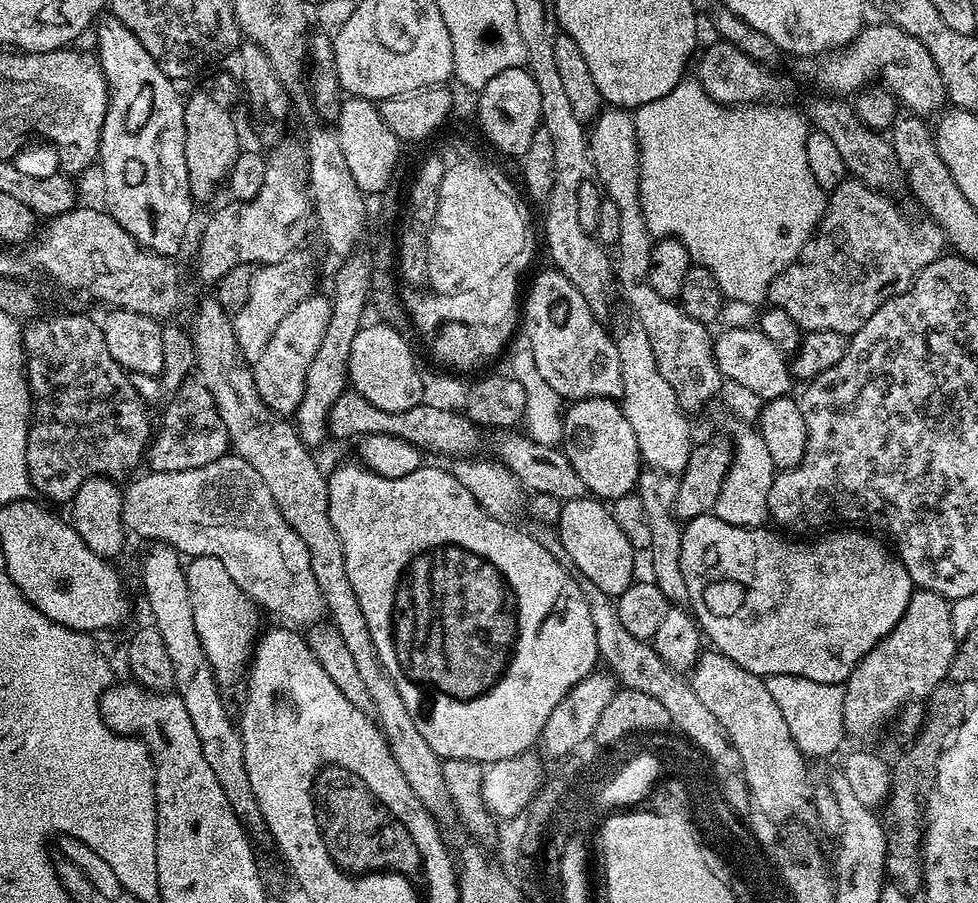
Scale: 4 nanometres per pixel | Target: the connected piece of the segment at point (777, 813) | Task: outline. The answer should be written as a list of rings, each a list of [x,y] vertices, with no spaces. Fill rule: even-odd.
[[[717,650],[709,651],[701,651],[696,663],[692,665],[690,683],[694,694],[698,694],[698,699],[712,711],[714,718],[718,718],[718,722],[722,722],[722,730],[726,730],[728,741],[732,743],[734,750],[738,750],[739,771],[748,784],[752,803],[759,812],[763,812],[773,822],[788,820],[791,816],[804,816],[807,812],[811,813],[814,808],[814,784],[813,781],[808,781],[808,772],[804,769],[806,757],[798,750],[794,738],[790,738],[786,718],[782,718],[782,713],[778,711],[767,683],[761,677],[738,666],[723,653]]]

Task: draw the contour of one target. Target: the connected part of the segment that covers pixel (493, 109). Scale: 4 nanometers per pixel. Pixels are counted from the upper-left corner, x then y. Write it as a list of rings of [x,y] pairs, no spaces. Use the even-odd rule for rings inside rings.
[[[527,67],[511,68],[510,70],[502,70],[502,74],[498,74],[494,78],[490,78],[490,82],[486,82],[484,88],[479,89],[476,100],[476,120],[480,123],[480,132],[497,148],[500,152],[505,152],[508,156],[519,158],[526,154],[526,150],[530,147],[530,141],[534,138],[534,134],[542,126],[540,115],[542,114],[542,94],[538,94],[538,82],[532,77]]]

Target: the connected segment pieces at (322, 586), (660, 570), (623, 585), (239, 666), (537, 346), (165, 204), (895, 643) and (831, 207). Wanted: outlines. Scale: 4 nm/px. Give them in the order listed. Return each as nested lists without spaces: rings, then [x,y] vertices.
[[[208,298],[197,306],[196,313],[192,316],[190,335],[196,351],[195,371],[200,371],[199,379],[214,398],[218,414],[228,431],[231,451],[250,462],[254,470],[258,470],[282,518],[286,518],[294,534],[298,534],[298,538],[306,542],[306,550],[310,554],[310,570],[314,570],[318,590],[322,590],[327,619],[338,630],[338,634],[342,634],[346,650],[350,650],[354,657],[358,675],[362,677],[362,683],[366,685],[366,691],[374,701],[374,719],[380,726],[384,741],[390,746],[390,754],[394,754],[394,762],[398,762],[398,770],[402,770],[402,776],[406,778],[406,782],[410,782],[410,790],[414,790],[418,802],[422,802],[422,806],[433,817],[453,819],[441,758],[434,754],[434,750],[430,750],[426,738],[422,738],[418,726],[414,726],[414,718],[410,718],[410,710],[406,710],[406,702],[402,702],[398,686],[390,682],[378,658],[378,650],[374,650],[370,628],[366,626],[366,618],[362,615],[362,608],[358,606],[358,594],[354,594],[354,586],[350,586],[350,578],[346,578],[346,558],[342,554],[342,542],[338,538],[338,530],[334,530],[334,522],[330,522],[326,472],[316,465],[311,454],[313,451],[296,431],[295,423],[270,410],[270,406],[266,406],[266,402],[258,394],[251,367],[238,350],[229,313],[224,311],[224,307],[216,299]]]
[[[645,467],[640,473],[634,489],[636,495],[642,498],[642,507],[646,509],[646,519],[650,522],[650,542],[652,547],[652,572],[658,590],[668,601],[676,606],[688,604],[686,578],[682,578],[680,565],[680,533],[681,521],[674,515],[676,499],[678,498],[678,479],[671,472],[659,472],[656,468]]]
[[[591,495],[563,501],[558,535],[562,546],[566,546],[566,554],[570,554],[570,559],[574,561],[574,566],[578,566],[578,570],[582,570],[582,574],[608,596],[621,596],[634,583],[634,550],[630,542],[626,542],[626,534],[622,534],[618,522],[614,522],[611,507],[605,501]]]
[[[193,556],[187,561],[186,571],[194,606],[194,628],[198,630],[202,650],[206,650],[206,658],[216,681],[220,686],[239,685],[245,679],[257,639],[262,632],[261,613],[252,599],[230,578],[230,574],[226,574],[218,558]]]
[[[547,270],[540,272],[532,280],[532,285],[527,285],[526,295],[522,300],[522,332],[528,335],[526,347],[533,352],[535,365],[551,389],[556,390],[565,401],[577,400],[614,400],[619,401],[623,396],[622,366],[618,362],[618,350],[611,331],[603,328],[601,317],[594,315],[586,298],[578,294],[578,286],[570,282],[558,271]]]
[[[101,15],[95,32],[109,95],[98,157],[104,175],[103,207],[143,248],[175,257],[194,207],[186,172],[185,97],[118,17]]]
[[[923,590],[913,591],[905,613],[892,630],[854,666],[854,670],[843,683],[844,686],[844,731],[856,740],[872,740],[888,724],[888,719],[903,704],[911,700],[923,701],[932,693],[934,686],[946,678],[950,662],[956,656],[958,638],[952,625],[952,605],[942,594]]]
[[[855,178],[841,180],[831,189],[826,200],[827,211],[820,219],[808,247],[800,253],[800,259],[778,273],[768,287],[767,303],[786,310],[786,314],[790,314],[802,330],[834,330],[851,337],[866,322],[866,318],[878,310],[878,306],[905,292],[916,281],[918,274],[946,248],[944,231],[931,218],[918,221],[915,228],[892,200],[895,199],[891,195],[867,188]]]

